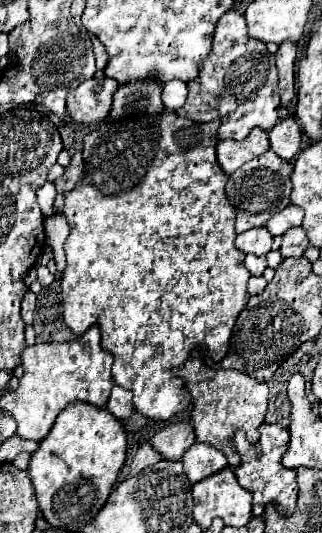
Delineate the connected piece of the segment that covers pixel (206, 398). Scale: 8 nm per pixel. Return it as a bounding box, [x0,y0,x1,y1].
[177,354,267,468]

